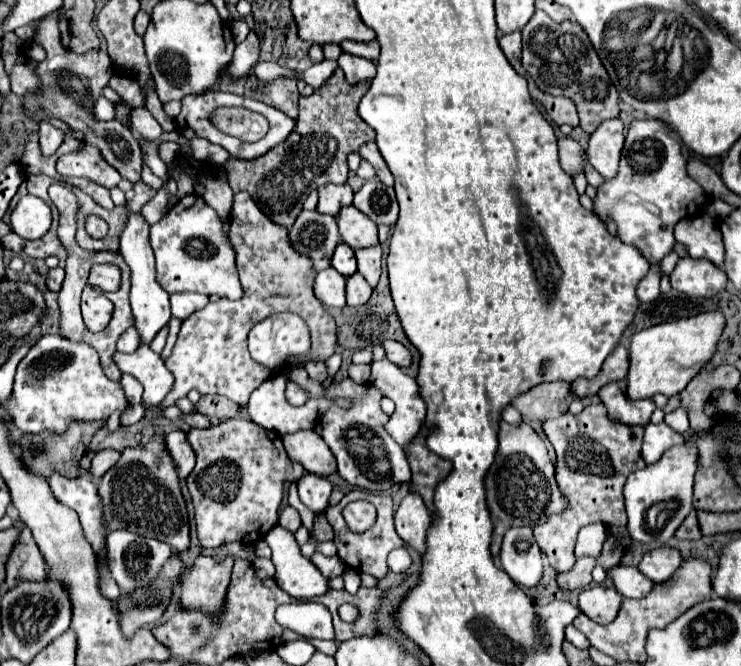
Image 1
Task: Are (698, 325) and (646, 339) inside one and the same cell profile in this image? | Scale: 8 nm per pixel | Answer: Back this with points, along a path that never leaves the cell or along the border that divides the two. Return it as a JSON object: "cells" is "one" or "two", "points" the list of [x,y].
{"cells":"one","points":[[673,332]]}

